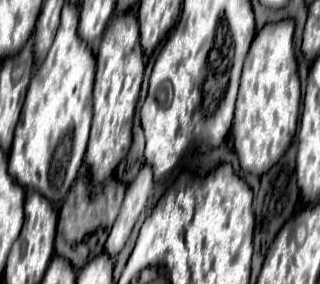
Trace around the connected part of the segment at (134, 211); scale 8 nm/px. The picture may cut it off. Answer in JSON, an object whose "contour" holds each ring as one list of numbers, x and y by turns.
{"contour":[[144,165,138,173,138,177,128,185,126,189,126,197,120,209,120,215,110,231,110,237,106,241,106,253,116,259,118,253,122,251,122,247,126,245,140,213,146,209,148,205,148,197,154,191,154,179,152,179,152,169,148,165]]}

